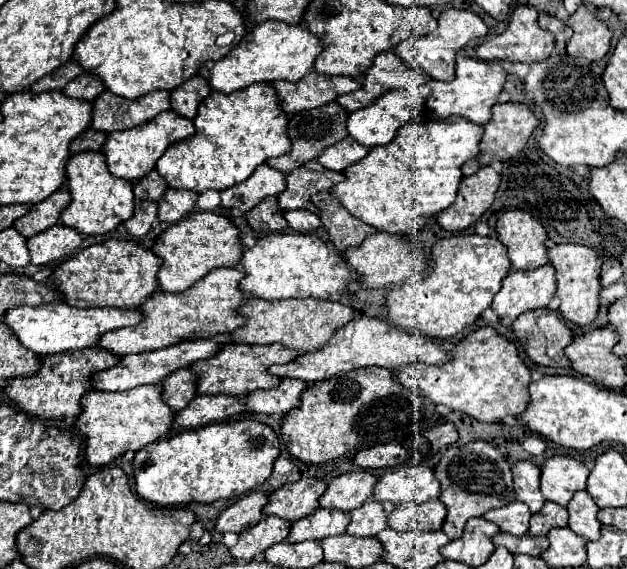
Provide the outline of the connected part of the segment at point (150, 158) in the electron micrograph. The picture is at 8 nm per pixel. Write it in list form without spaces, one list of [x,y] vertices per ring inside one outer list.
[[[166,111],[164,115],[156,115],[156,119],[152,119],[152,123],[146,123],[144,127],[134,127],[132,131],[110,133],[102,153],[106,155],[106,163],[108,163],[108,169],[112,171],[112,175],[126,179],[126,181],[138,181],[156,167],[156,161],[162,157],[162,153],[170,145],[184,141],[184,139],[192,137],[194,133],[196,133],[196,127],[190,119],[182,119],[174,111]]]

